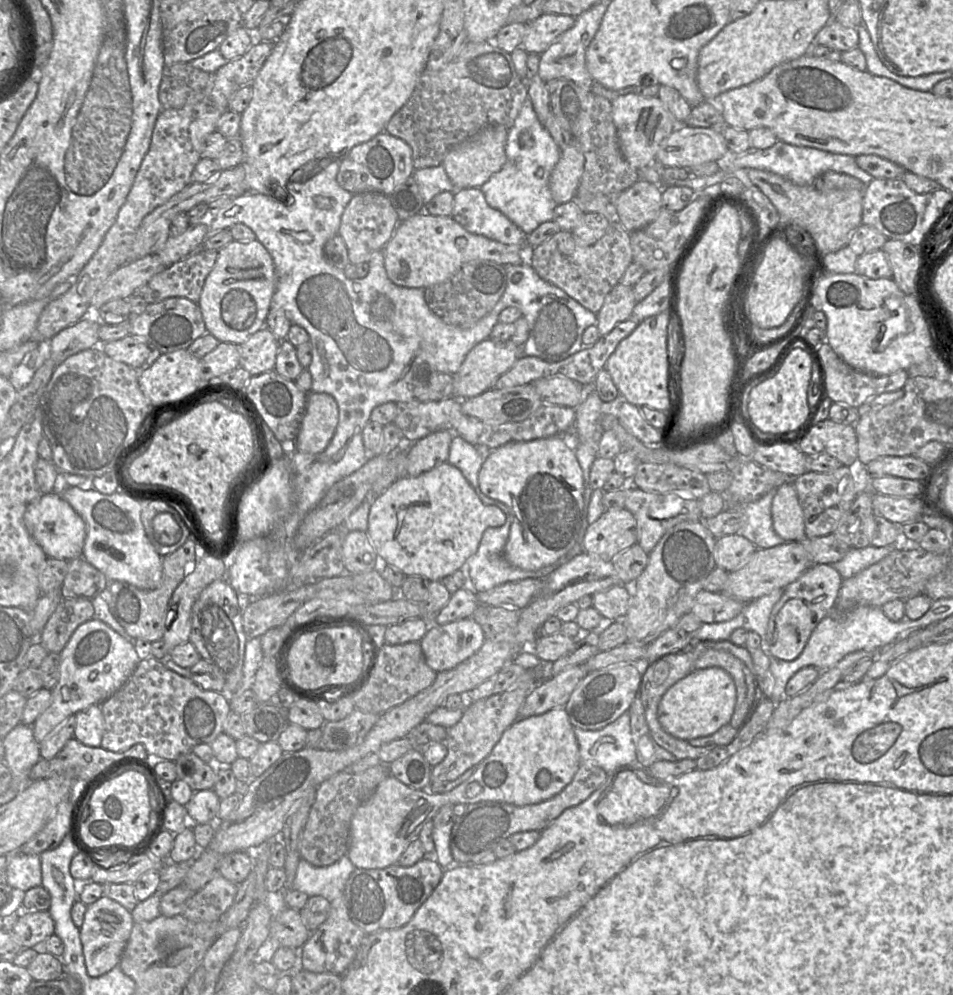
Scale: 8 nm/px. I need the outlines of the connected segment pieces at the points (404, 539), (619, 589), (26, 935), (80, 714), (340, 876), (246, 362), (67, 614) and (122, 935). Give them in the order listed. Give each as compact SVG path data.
M444 462L422 474L404 476L390 485L371 501L368 516L368 536L376 553L388 565L399 569L405 576L421 576L430 581L441 581L460 570L470 556L478 550L482 535L488 527L500 527L506 521L498 507L484 505L462 472Z
M614 585L592 595L592 607L603 618L622 620L631 600L631 585Z
M23 911L11 933L23 948L32 948L55 933L55 924L48 911Z
M99 704L78 711L75 714L74 737L84 745L101 747L104 733L104 718Z
M347 855L329 866L314 866L300 859L292 889L304 892L309 897L323 896L329 902L344 897L345 885L356 867Z
M263 327L240 345L240 365L251 376L272 371L280 341L267 328Z
M63 598L35 642L39 642L48 653L60 653L76 628L92 618L94 618L94 607L91 600Z
M103 896L88 905L84 922L80 928L80 939L86 969L91 977L102 976L120 964L133 925L131 911L108 897Z

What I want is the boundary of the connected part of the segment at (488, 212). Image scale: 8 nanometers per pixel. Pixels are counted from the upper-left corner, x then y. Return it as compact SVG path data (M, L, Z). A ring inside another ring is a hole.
M480 188L457 189L452 218L470 233L506 245L525 246L527 234L499 210L487 203Z

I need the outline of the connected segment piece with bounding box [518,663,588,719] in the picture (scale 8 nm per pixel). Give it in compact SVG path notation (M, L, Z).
M585 663L567 668L535 687L525 698L519 718L544 714L557 707L565 707L571 693L588 674Z

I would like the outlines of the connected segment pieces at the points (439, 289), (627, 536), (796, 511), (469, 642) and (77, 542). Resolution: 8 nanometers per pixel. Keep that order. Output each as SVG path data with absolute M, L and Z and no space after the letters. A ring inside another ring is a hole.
M489 260L464 264L451 278L424 289L424 299L431 311L448 325L467 329L488 314L503 295L507 275L505 265Z
M626 508L605 510L592 524L589 524L583 538L583 551L603 559L613 560L621 552L637 543L637 522Z
M793 482L784 483L776 489L771 516L775 532L786 542L805 538L803 510Z
M470 617L443 625L431 624L420 645L427 665L438 673L471 657L484 641L482 628Z
M57 493L42 494L24 513L24 524L47 557L72 560L82 557L86 525L81 516Z

